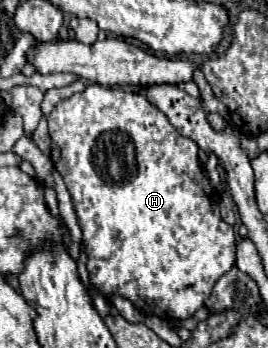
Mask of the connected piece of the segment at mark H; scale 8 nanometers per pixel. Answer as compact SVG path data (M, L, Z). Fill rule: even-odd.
M91 83L87 85L83 93L75 93L69 99L63 99L61 103L57 103L47 121L49 121L49 137L51 137L51 161L71 193L77 221L83 231L83 245L87 253L87 271L89 271L91 289L103 297L121 295L129 299L145 315L155 315L165 321L175 321L175 319L181 321L181 319L193 317L195 311L203 307L205 301L209 299L217 279L235 265L235 233L233 233L233 227L229 227L219 215L219 207L215 205L217 203L215 191L211 189L209 179L197 159L197 151L199 151L197 143L187 137L181 137L175 131L175 127L169 123L169 119L145 97L137 95L131 89L103 87L97 83Z

